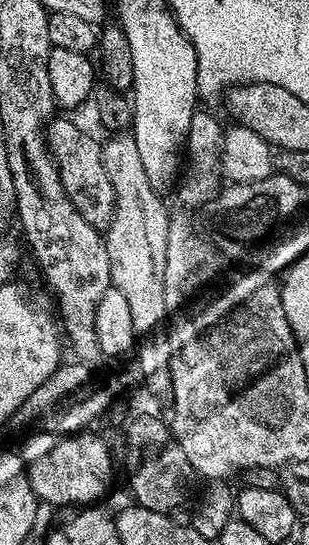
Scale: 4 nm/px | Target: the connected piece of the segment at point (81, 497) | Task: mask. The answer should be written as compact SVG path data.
M83 431L62 436L32 433L24 448L19 448L18 454L24 461L28 480L41 504L68 509L101 502L112 483L114 469L109 447L102 438L92 433Z

